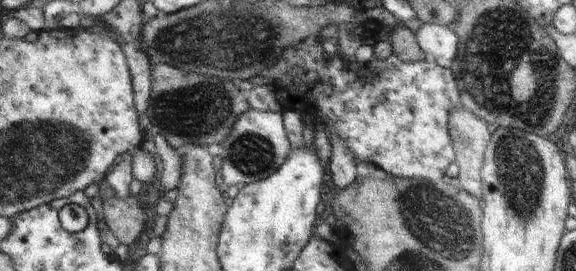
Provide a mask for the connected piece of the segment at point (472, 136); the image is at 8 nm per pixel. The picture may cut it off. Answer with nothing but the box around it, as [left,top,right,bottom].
[450,104,492,199]

